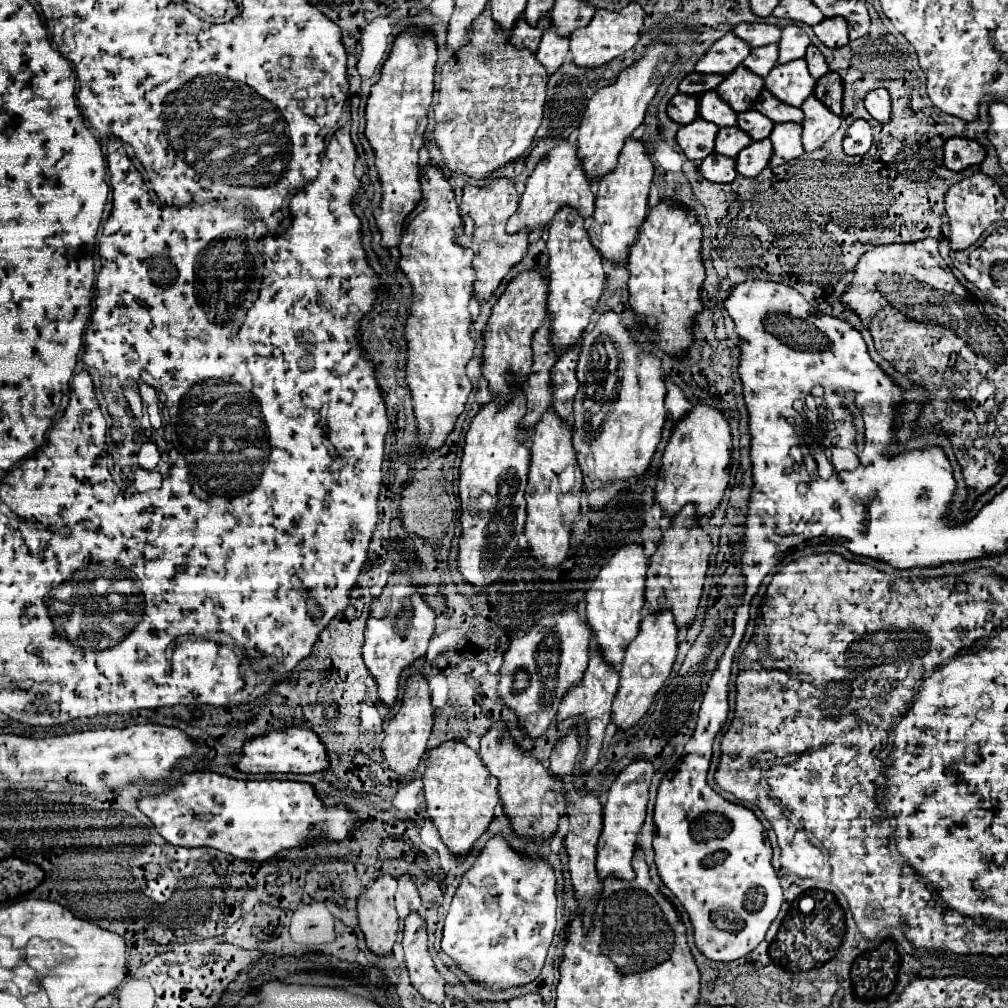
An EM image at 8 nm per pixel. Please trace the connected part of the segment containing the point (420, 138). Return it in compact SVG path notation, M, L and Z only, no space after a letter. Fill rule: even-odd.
M428 27L406 29L396 37L388 59L380 69L380 77L368 95L364 133L376 153L376 167L382 181L382 205L374 211L374 217L382 231L384 247L400 243L404 219L422 199L418 181L418 151L424 143L426 115L434 93L436 59L436 33Z

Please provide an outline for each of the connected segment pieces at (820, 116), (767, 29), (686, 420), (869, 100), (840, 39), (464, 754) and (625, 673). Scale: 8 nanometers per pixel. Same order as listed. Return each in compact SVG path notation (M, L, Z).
M810 95L800 109L804 111L802 143L804 151L810 153L814 149L820 149L838 131L842 119L834 115L816 95Z
M740 23L732 29L740 39L744 39L750 47L762 47L770 43L778 43L782 35L780 25L768 25L768 23Z
M698 403L694 405L674 427L672 437L664 449L664 457L662 457L662 469L658 473L658 485L656 485L656 501L662 505L664 515L674 517L686 503L694 503L696 505L696 513L698 517L702 515L710 515L716 505L722 501L724 497L724 489L728 485L728 469L730 469L730 457L732 457L732 433L730 433L730 423L726 419L726 415L706 403Z
M876 89L866 95L866 109L878 123L888 123L892 115L892 99L886 89Z
M840 17L820 21L818 25L814 25L814 33L826 47L832 47L832 49L840 49L850 43L848 23Z
M450 739L430 749L422 781L428 815L434 821L444 845L456 855L466 855L496 815L498 779L490 775L478 751L470 749L460 739Z
M668 609L658 611L654 615L646 615L640 623L638 637L626 649L626 657L620 669L620 687L612 705L612 721L620 729L632 727L648 711L650 703L654 701L654 695L658 693L658 689L664 685L664 681L672 671L676 651L678 651L678 625L674 621L674 615Z

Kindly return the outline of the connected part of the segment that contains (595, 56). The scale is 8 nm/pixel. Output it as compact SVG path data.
M630 1L624 9L620 11L606 11L598 9L592 17L592 21L586 27L576 29L570 35L570 51L572 51L572 61L580 67L598 67L602 63L612 61L614 57L622 55L624 51L632 49L638 41L638 33L642 31L644 25L644 9L636 3Z

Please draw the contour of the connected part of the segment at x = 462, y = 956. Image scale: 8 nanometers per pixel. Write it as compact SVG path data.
M496 833L492 839L488 839L486 847L480 849L480 853L476 855L476 861L472 863L472 867L462 875L460 879L460 885L454 893L454 899L452 899L452 905L450 905L450 911L446 915L446 921L444 921L444 933L442 933L442 951L448 953L454 963L466 971L470 975L470 979L474 981L482 981L486 983L486 987L490 989L506 989L506 987L512 987L512 985L524 985L528 981L534 981L540 977L540 969L546 961L546 951L548 951L548 945L552 941L552 935L554 935L554 925L556 925L556 875L554 875L554 865L546 859L532 859L530 855L522 853L522 851L516 851L514 847L508 845L506 837Z

